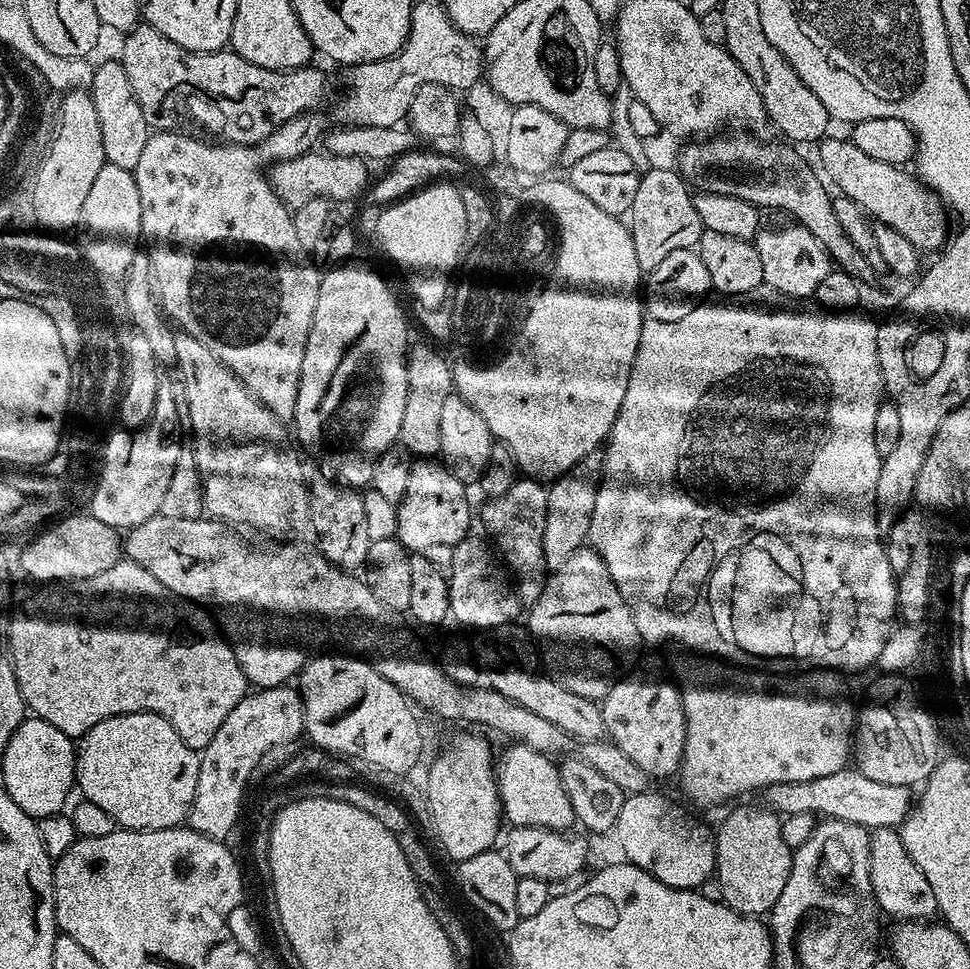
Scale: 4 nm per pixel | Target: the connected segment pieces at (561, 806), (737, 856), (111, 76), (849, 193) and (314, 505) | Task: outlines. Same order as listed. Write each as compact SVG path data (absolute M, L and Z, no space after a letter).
M512 742L509 745L504 757L498 760L503 819L512 826L525 824L535 828L553 828L555 832L571 829L576 824L576 815L574 806L570 806L570 798L566 798L557 761L538 750L530 750L530 746L525 744Z
M767 806L736 808L715 829L715 879L724 887L723 903L743 916L763 917L771 913L778 894L790 878L793 848L782 838L781 817Z
M119 59L97 63L90 91L94 108L98 110L98 124L102 126L105 161L134 170L138 166L138 158L142 158L142 150L146 150L150 129L142 114L142 106L138 106L138 98L134 98L134 90L130 90L130 78L126 76L123 63Z
M832 134L819 141L818 148L820 164L825 172L823 175L836 183L835 191L839 195L854 198L854 202L858 202L858 206L862 206L873 221L898 230L898 234L907 238L921 254L943 249L950 236L949 213L944 201L928 185L921 184L915 175L907 176L903 167L868 157L863 150L858 150L858 146L854 146L850 138L839 140Z
M325 478L321 484L311 485L308 501L310 502L308 519L311 531L316 531L316 540L320 543L317 544L318 551L336 568L342 568L350 573L363 569L373 542L366 527L363 495L355 488Z

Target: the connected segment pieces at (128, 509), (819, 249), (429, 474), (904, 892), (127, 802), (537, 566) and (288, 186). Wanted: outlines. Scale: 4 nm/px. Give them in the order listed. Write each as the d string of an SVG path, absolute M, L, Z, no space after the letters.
M160 382L147 424L116 436L109 444L100 481L90 501L90 515L98 518L98 522L106 522L106 526L117 530L127 530L160 515L162 498L170 486L170 478L174 478L174 466L178 466L182 451L180 420L182 424L182 404L177 389L175 392L166 382Z
M795 222L789 225L789 228L765 227L754 241L758 258L762 258L764 284L784 296L793 296L796 300L802 299L803 296L815 297L822 278L826 278L826 274L833 271L833 261L818 237L810 234L810 230Z
M420 458L410 470L410 482L406 494L397 507L398 530L395 539L399 540L409 553L424 554L428 548L451 549L461 539L469 535L468 528L474 524L474 508L468 505L469 489L443 463L432 458Z
M877 828L871 837L870 886L877 908L885 917L893 916L896 922L924 922L935 917L938 909L934 890L930 890L926 874L922 874L914 858L910 858L899 831L895 828Z
M131 712L111 716L94 726L85 736L79 737L76 749L76 784L83 799L94 802L114 822L129 832L153 832L167 828L179 828L187 821L194 802L194 790L198 790L200 757L197 749L186 746L182 738L162 718L153 712Z
M518 478L514 486L506 490L506 494L487 497L483 501L485 504L478 508L479 523L480 520L484 523L484 528L488 531L487 539L494 545L499 559L506 565L514 581L515 596L524 606L538 602L544 589L544 581L550 572L542 554L542 530L546 530L547 501L548 489L541 481Z
M326 150L303 152L290 160L281 160L271 169L270 179L277 196L288 205L289 209L296 209L310 198L322 198L329 202L357 199L369 187L369 165L358 158L335 156Z

